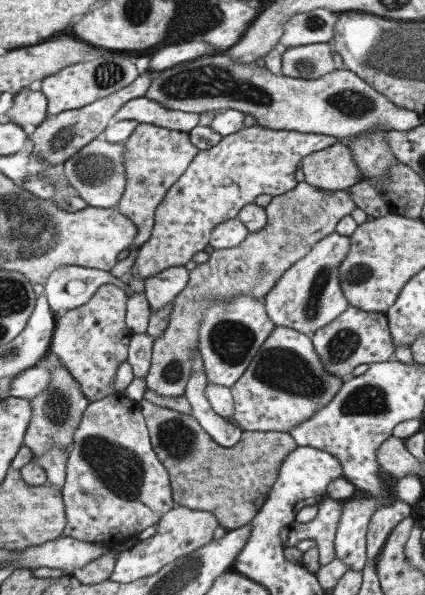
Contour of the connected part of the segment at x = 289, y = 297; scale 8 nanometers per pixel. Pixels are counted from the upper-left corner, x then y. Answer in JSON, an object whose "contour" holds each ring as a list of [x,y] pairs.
{"contour":[[[337,232],[330,233],[317,240],[303,257],[285,270],[262,299],[273,327],[293,327],[295,331],[311,335],[347,309],[348,301],[339,287],[338,267],[349,244],[348,237]]]}

